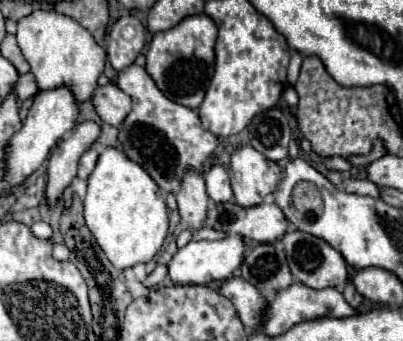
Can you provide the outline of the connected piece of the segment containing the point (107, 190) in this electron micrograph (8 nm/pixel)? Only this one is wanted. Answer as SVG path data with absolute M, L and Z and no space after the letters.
M106 147L100 153L96 169L88 177L84 219L116 269L130 269L138 263L152 261L168 233L168 211L162 191L140 165L132 163L114 147Z

